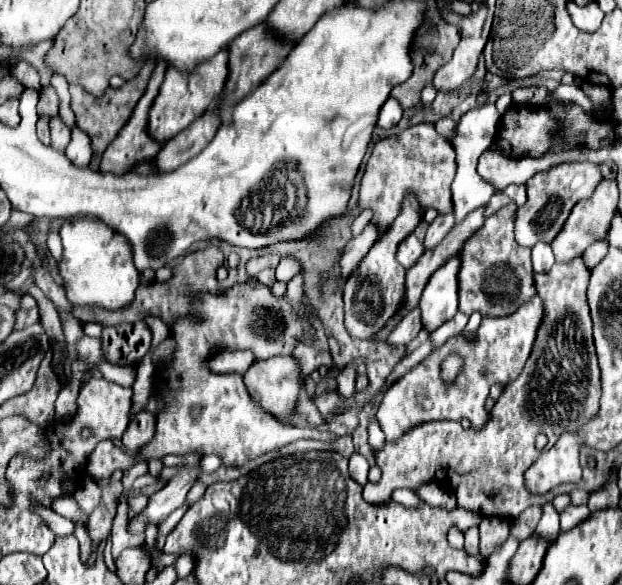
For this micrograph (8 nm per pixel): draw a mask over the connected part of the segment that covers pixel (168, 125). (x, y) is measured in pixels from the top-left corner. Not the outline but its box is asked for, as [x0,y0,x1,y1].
[148,48,228,144]

